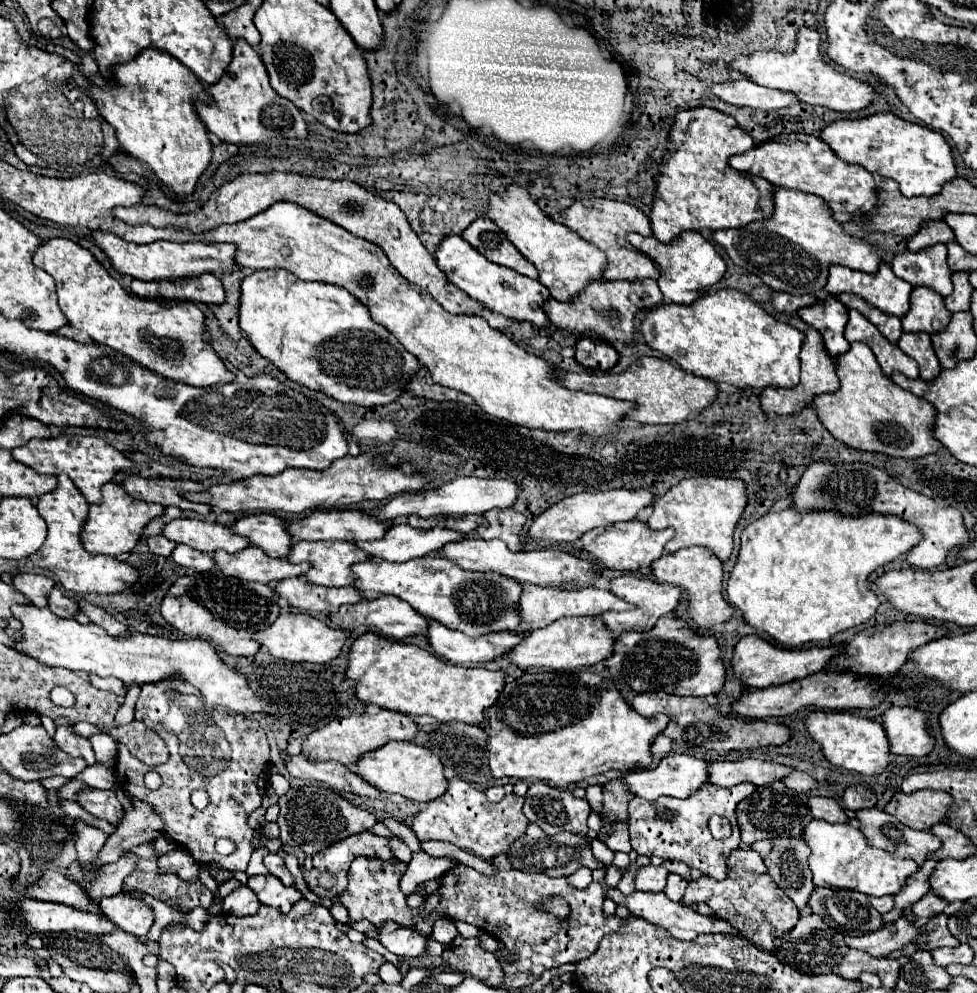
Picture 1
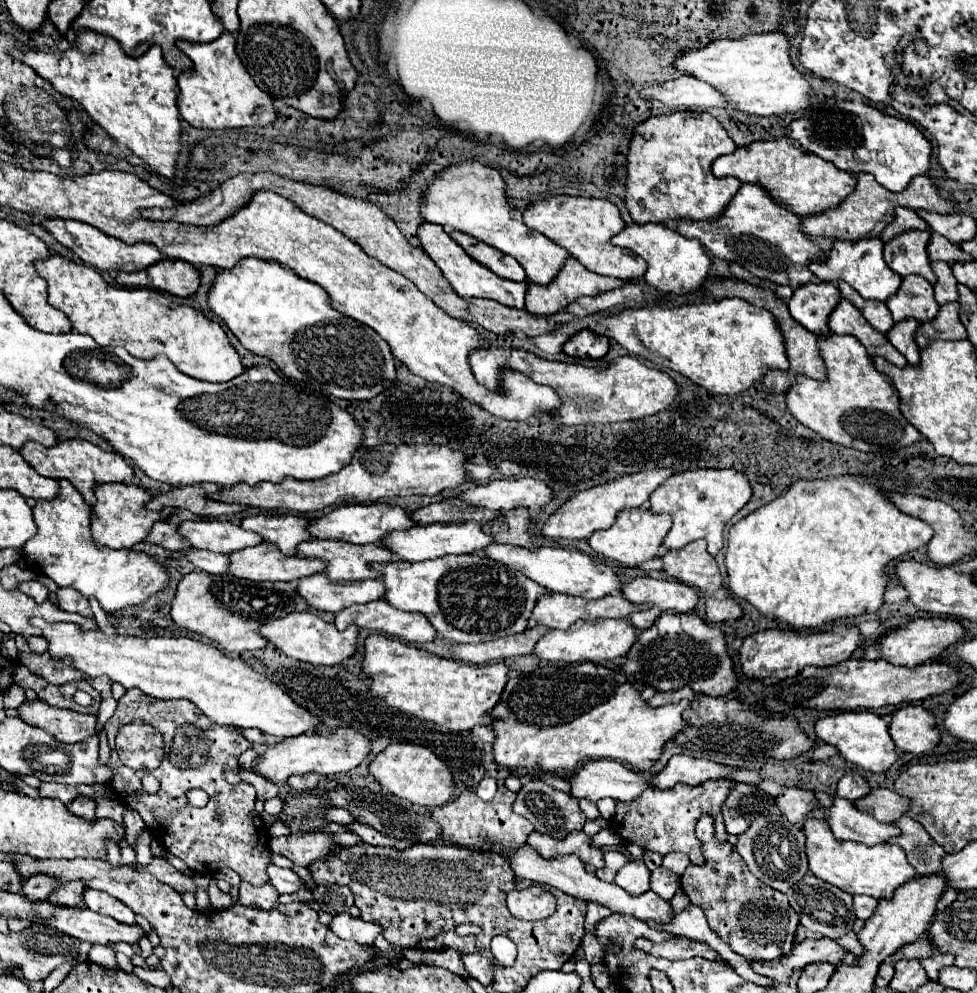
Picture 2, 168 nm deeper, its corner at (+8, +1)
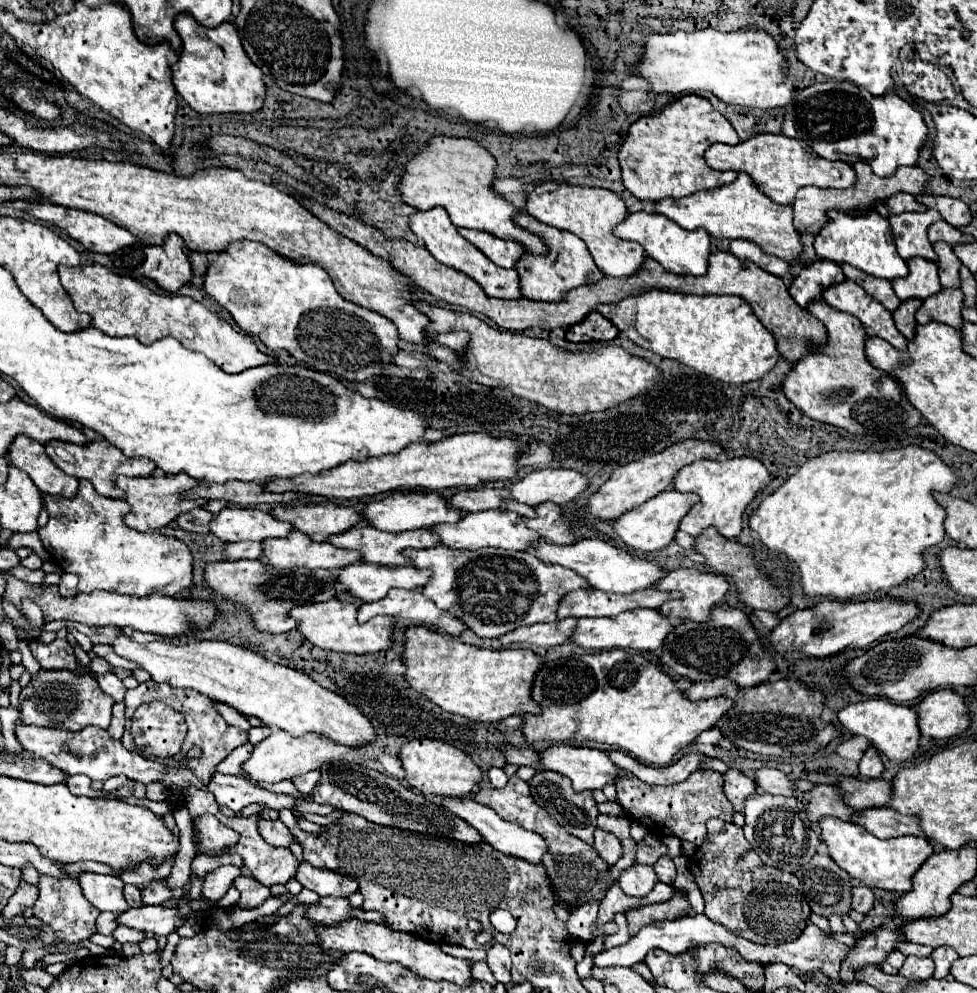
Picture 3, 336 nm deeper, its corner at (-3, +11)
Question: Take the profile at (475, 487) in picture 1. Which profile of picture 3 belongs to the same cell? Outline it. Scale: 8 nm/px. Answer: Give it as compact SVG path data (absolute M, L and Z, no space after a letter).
M547 468L529 472L521 482L515 482L511 488L511 496L529 506L539 506L543 502L567 504L587 488L589 482L581 472Z

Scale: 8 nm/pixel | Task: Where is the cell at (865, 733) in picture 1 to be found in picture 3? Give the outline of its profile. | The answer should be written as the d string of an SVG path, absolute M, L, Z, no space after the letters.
M869 698L857 704L851 704L839 712L839 722L851 732L851 734L861 734L871 740L871 744L885 754L889 760L899 760L905 762L909 760L915 750L919 748L919 724L917 724L917 708L915 706L901 706L893 704L887 698Z

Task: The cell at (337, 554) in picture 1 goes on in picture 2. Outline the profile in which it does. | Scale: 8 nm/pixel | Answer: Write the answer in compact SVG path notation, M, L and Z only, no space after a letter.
M306 540L298 544L298 556L300 558L320 558L326 562L326 570L322 572L328 580L332 582L356 582L356 580L368 580L368 578L378 578L370 564L372 562L390 562L394 556L388 554L382 546L376 544L350 544L350 542L340 542L340 540Z

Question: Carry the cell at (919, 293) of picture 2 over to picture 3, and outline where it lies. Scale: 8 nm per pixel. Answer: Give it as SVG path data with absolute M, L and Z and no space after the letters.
M909 258L907 266L909 274L905 278L897 278L891 282L899 300L909 300L909 298L925 300L927 296L933 296L935 292L941 290L935 262L925 258Z

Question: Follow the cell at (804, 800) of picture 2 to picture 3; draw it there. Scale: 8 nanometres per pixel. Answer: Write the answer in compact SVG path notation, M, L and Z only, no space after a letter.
M759 768L755 770L755 784L759 790L769 792L769 794L783 794L783 796L795 796L793 782L775 768Z

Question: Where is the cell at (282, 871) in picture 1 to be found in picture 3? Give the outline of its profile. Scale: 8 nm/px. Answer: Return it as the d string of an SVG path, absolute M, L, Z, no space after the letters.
M307 862L299 864L299 872L295 874L295 878L305 888L317 892L319 896L343 896L343 898L347 898L349 894L353 894L359 888L357 880L353 880L349 876L339 876L335 872L327 872L321 868L313 868Z

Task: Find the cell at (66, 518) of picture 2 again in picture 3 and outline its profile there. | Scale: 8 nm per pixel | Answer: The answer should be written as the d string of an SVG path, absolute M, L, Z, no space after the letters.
M79 480L79 492L73 500L45 494L45 508L49 522L39 530L39 536L51 560L63 572L79 576L77 592L105 590L145 598L155 592L175 596L191 586L193 556L189 548L179 538L165 536L157 530L131 530L123 522L125 514L131 510L125 500L103 498L87 480Z

